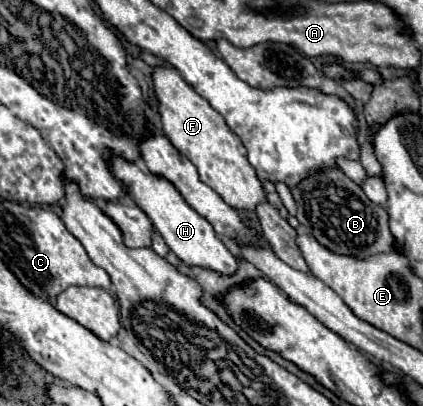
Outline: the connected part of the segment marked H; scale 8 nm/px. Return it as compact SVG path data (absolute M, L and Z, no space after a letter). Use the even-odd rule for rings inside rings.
M115 159L111 163L111 171L115 177L127 187L129 195L135 197L135 203L147 213L153 227L163 235L169 249L187 265L199 265L209 267L219 273L233 273L237 269L237 259L231 255L231 251L223 245L223 241L217 237L213 227L195 211L191 209L185 199L179 195L179 191L165 179L155 177L151 173L143 173L135 163L127 163L125 159Z

